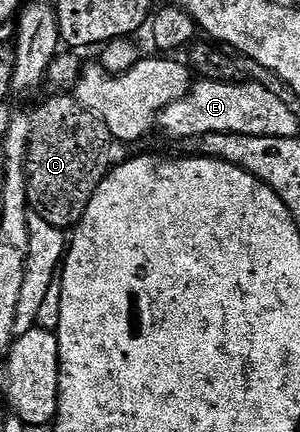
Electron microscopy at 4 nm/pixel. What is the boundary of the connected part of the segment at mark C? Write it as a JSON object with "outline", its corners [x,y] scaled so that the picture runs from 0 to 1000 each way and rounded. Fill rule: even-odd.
{"outline":[[[247,222],[223,225],[170,225],[117,264],[97,271],[97,306],[90,310],[90,368],[83,389],[90,396],[90,472],[100,491],[130,500],[127,509],[150,519],[170,519],[180,528],[213,535],[233,532],[260,521],[263,509],[277,502],[277,491],[290,486],[297,461],[323,442],[323,433],[340,424],[350,407],[350,389],[343,391],[343,370],[357,363],[357,333],[373,333],[377,319],[370,306],[350,294],[350,285],[323,269],[320,262],[297,259],[267,234],[250,231]]]}

